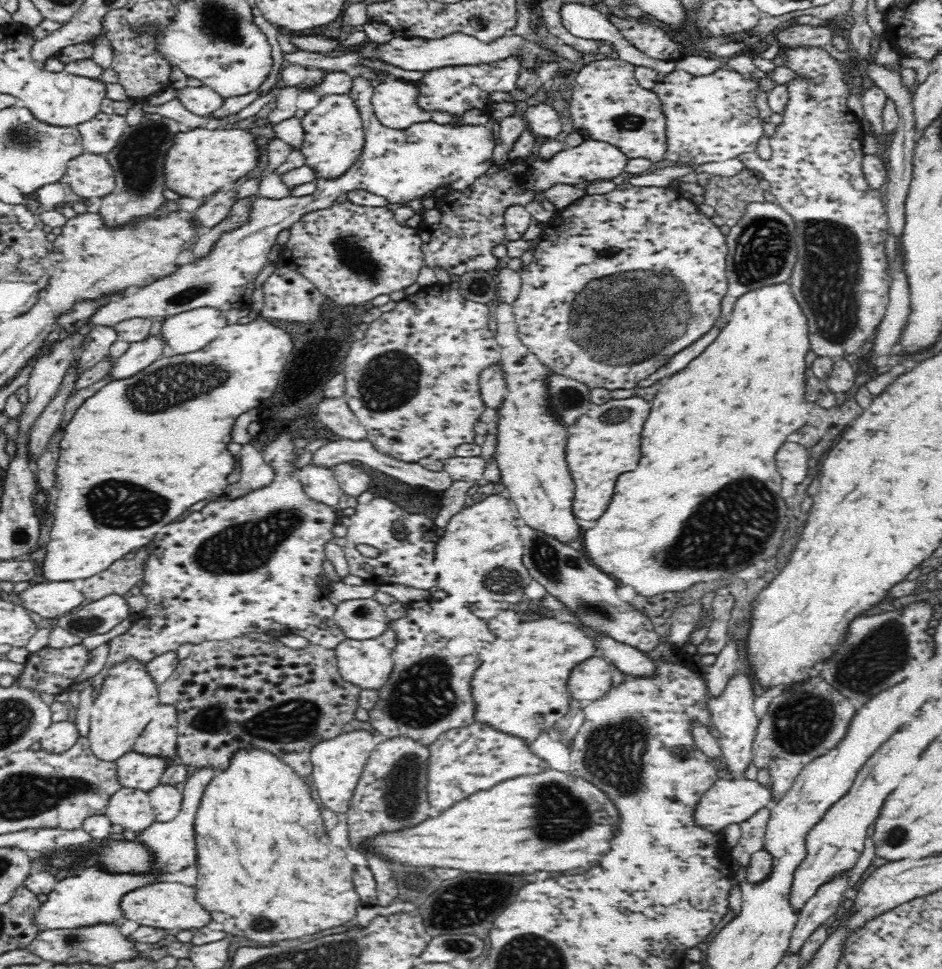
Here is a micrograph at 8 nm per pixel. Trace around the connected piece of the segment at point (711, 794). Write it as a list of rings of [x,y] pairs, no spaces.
[[[718,779],[710,790],[702,794],[694,808],[694,822],[706,830],[720,832],[728,824],[740,824],[754,816],[760,808],[770,807],[773,804],[772,787],[762,785],[757,779]]]

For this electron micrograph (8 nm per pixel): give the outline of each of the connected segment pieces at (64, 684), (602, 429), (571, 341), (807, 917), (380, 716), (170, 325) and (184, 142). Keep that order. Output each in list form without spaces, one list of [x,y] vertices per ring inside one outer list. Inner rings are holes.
[[[82,643],[70,648],[47,646],[32,652],[17,677],[23,688],[57,695],[70,690],[75,679],[90,662],[90,652]]]
[[[636,395],[634,398],[612,399],[607,403],[592,406],[584,416],[576,420],[572,428],[568,428],[570,436],[566,446],[566,462],[576,484],[574,510],[572,510],[576,518],[598,520],[602,512],[606,512],[612,500],[616,490],[616,480],[622,474],[630,474],[632,470],[638,468],[640,434],[644,432],[644,422],[648,412],[650,412],[650,402]],[[624,410],[628,410],[628,416],[618,416]],[[622,460],[630,460],[630,466],[622,464]]]
[[[618,184],[612,192],[606,194],[584,195],[576,202],[572,202],[566,210],[555,213],[549,221],[541,223],[541,226],[542,232],[534,240],[533,259],[530,264],[520,270],[522,285],[518,298],[512,306],[520,340],[542,364],[551,368],[554,373],[587,384],[591,389],[626,388],[628,390],[628,388],[636,387],[638,380],[644,380],[650,374],[654,374],[654,370],[666,366],[672,354],[690,346],[690,342],[706,334],[710,326],[714,326],[720,318],[721,302],[728,290],[725,265],[728,247],[725,235],[708,216],[701,214],[698,206],[691,199],[682,197],[678,190],[671,187]]]
[[[852,869],[834,875],[828,882],[821,884],[815,895],[801,908],[799,917],[791,932],[788,951],[798,953],[806,939],[842,904],[842,893],[848,888],[848,878]]]
[[[428,598],[426,600],[422,600],[422,602],[412,601],[407,605],[406,614],[396,620],[392,620],[388,628],[394,630],[394,633],[398,635],[396,648],[394,648],[394,653],[392,655],[393,658],[393,667],[392,672],[390,673],[389,680],[380,688],[378,694],[378,700],[375,703],[374,707],[369,710],[369,722],[372,727],[374,727],[382,738],[394,738],[395,736],[406,736],[410,737],[410,739],[414,739],[418,741],[418,743],[422,743],[422,745],[428,746],[430,743],[433,743],[443,732],[449,731],[453,728],[465,727],[466,725],[472,724],[474,720],[474,698],[472,698],[470,688],[472,676],[474,676],[474,672],[480,666],[480,659],[476,656],[476,652],[478,652],[478,644],[484,644],[484,642],[490,642],[490,640],[494,640],[494,634],[491,634],[488,629],[487,620],[482,620],[482,618],[477,617],[475,614],[470,611],[470,608],[458,608],[456,612],[450,612],[450,614],[446,614],[446,612],[436,612],[436,610],[432,610],[436,604],[442,604],[442,602],[432,602],[432,598]]]
[[[212,307],[181,312],[165,317],[159,334],[176,355],[196,352],[218,338],[221,330],[229,325],[224,314]]]
[[[213,126],[216,130],[204,130],[204,128],[189,129],[188,132],[179,132],[174,140],[174,146],[171,146],[165,157],[164,179],[166,186],[170,190],[174,190],[180,196],[188,196],[188,198],[203,199],[210,197],[214,193],[220,191],[223,187],[232,187],[245,180],[249,172],[258,166],[260,158],[259,147],[256,145],[256,140],[248,131],[238,129],[222,130],[218,126]]]

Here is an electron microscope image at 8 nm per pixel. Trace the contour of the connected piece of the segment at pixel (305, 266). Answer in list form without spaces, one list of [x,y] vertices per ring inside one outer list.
[[[347,200],[343,204],[335,203],[326,209],[319,209],[318,211],[308,212],[305,216],[302,216],[298,222],[295,222],[290,228],[290,236],[283,248],[288,248],[290,256],[289,265],[294,266],[298,272],[307,279],[326,297],[330,298],[338,304],[338,306],[356,306],[356,304],[362,304],[363,302],[371,301],[380,294],[390,294],[396,292],[396,290],[404,290],[408,286],[412,286],[416,283],[420,268],[425,264],[424,255],[422,252],[422,238],[418,236],[415,228],[402,226],[398,224],[396,218],[394,218],[394,212],[388,210],[386,207],[370,207],[361,206],[354,203],[350,203]]]

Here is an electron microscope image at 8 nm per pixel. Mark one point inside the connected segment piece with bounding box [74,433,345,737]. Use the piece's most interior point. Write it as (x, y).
(250, 564)

